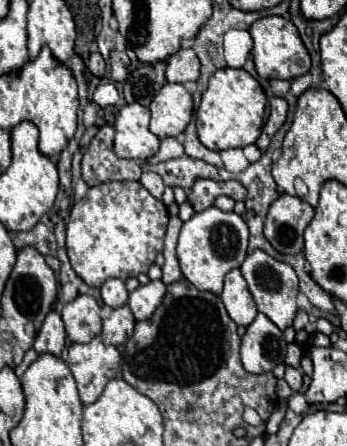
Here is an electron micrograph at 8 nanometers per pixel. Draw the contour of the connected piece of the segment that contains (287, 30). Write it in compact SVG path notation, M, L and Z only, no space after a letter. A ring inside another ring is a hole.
M263 17L255 21L249 29L253 37L253 63L255 71L261 79L295 79L299 75L305 75L311 67L311 57L299 37L297 27L283 19L283 17Z

